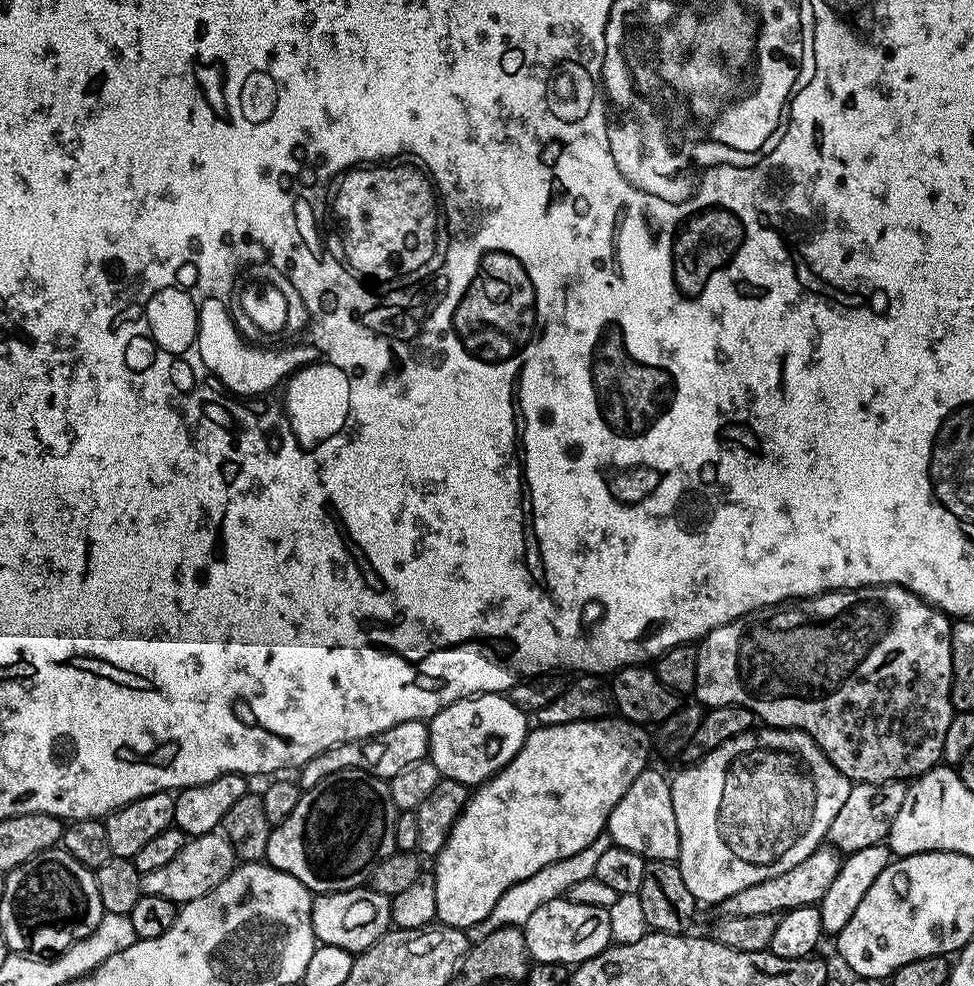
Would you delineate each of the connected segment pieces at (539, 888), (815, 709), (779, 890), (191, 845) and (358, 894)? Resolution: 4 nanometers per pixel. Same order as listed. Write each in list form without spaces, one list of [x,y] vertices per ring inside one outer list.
[[[601,834],[598,838],[594,838],[594,842],[590,842],[590,846],[586,846],[586,850],[578,850],[578,854],[570,854],[570,858],[562,858],[558,862],[538,870],[538,874],[530,874],[530,878],[510,886],[510,890],[506,890],[506,894],[502,894],[502,898],[498,898],[494,910],[490,910],[487,918],[467,929],[469,941],[475,942],[486,938],[486,934],[499,928],[523,926],[530,918],[530,914],[534,914],[534,910],[538,910],[538,906],[551,900],[567,897],[570,886],[575,886],[577,882],[586,882],[595,877],[596,867],[602,859],[602,853],[610,847],[613,847],[612,839],[606,834]]]
[[[875,584],[869,588],[851,588],[845,592],[824,592],[820,596],[805,598],[803,600],[789,600],[782,604],[773,604],[771,608],[759,608],[756,612],[746,614],[729,624],[718,626],[707,636],[703,637],[698,644],[698,678],[696,679],[695,699],[701,705],[708,708],[721,708],[737,704],[743,708],[752,711],[753,717],[757,721],[763,722],[770,728],[794,728],[797,732],[805,732],[817,746],[826,754],[826,758],[834,765],[842,775],[850,782],[865,784],[866,782],[890,782],[891,780],[911,781],[913,778],[921,776],[922,773],[928,772],[931,768],[937,767],[941,763],[944,751],[942,742],[946,742],[946,730],[950,727],[954,715],[952,707],[952,625],[953,621],[949,619],[940,609],[928,604],[921,596],[916,596],[910,590],[898,587],[897,584]]]
[[[821,846],[806,858],[802,858],[798,866],[790,866],[790,870],[774,874],[774,878],[766,878],[766,882],[754,882],[754,886],[746,886],[746,890],[738,890],[738,894],[730,894],[730,898],[718,905],[719,911],[724,916],[747,918],[749,914],[783,914],[795,908],[819,905],[822,894],[826,894],[830,882],[838,878],[841,863],[841,853],[831,846]]]
[[[223,831],[207,832],[188,839],[186,846],[166,866],[150,870],[150,874],[141,876],[140,890],[145,896],[157,896],[172,900],[178,906],[189,904],[194,898],[202,898],[214,886],[224,881],[238,866],[234,846],[230,846]]]
[[[371,886],[351,888],[345,892],[326,892],[312,902],[312,929],[317,941],[326,946],[342,946],[353,954],[365,952],[378,938],[393,927],[392,902],[386,894],[378,894]]]

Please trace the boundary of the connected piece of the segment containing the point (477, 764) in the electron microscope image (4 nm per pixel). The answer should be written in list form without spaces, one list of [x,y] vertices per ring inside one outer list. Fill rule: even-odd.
[[[486,692],[479,696],[469,696],[446,706],[427,721],[430,734],[428,756],[438,766],[445,780],[462,782],[469,786],[479,786],[491,776],[501,772],[522,750],[524,740],[530,731],[529,713],[518,710],[507,695]]]

